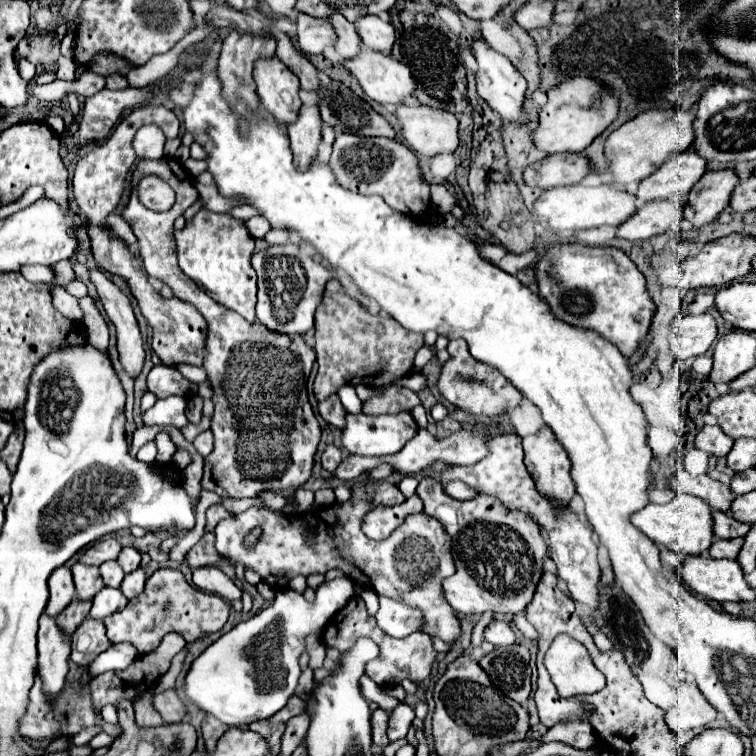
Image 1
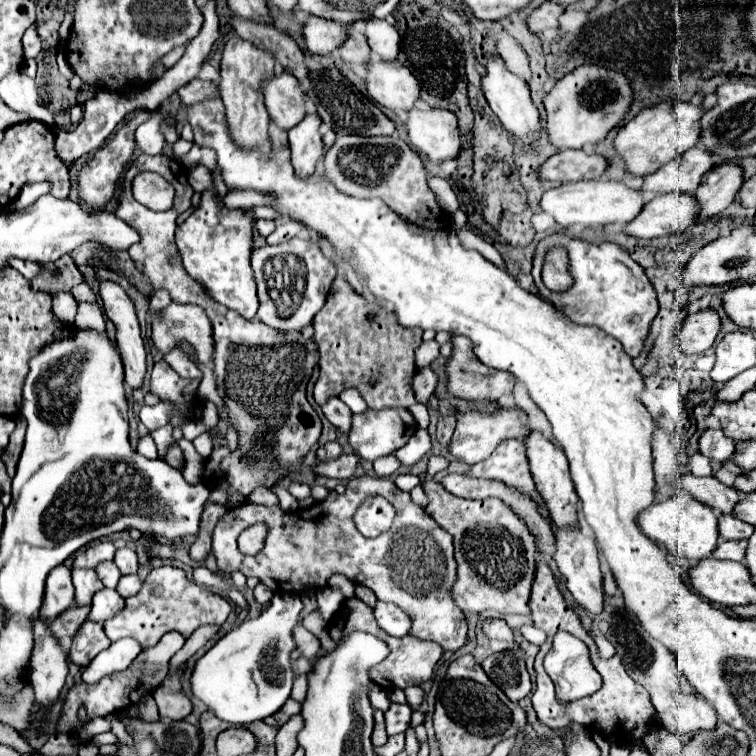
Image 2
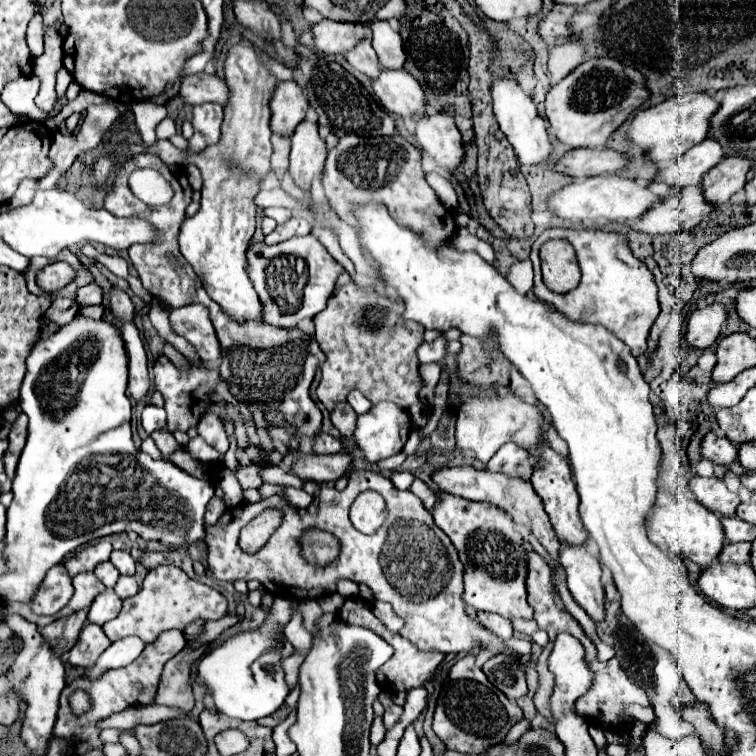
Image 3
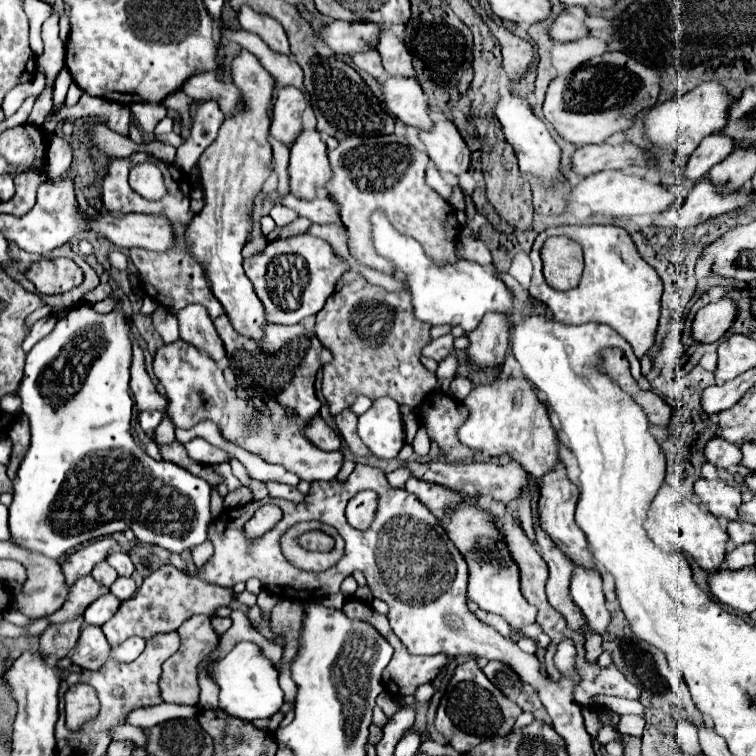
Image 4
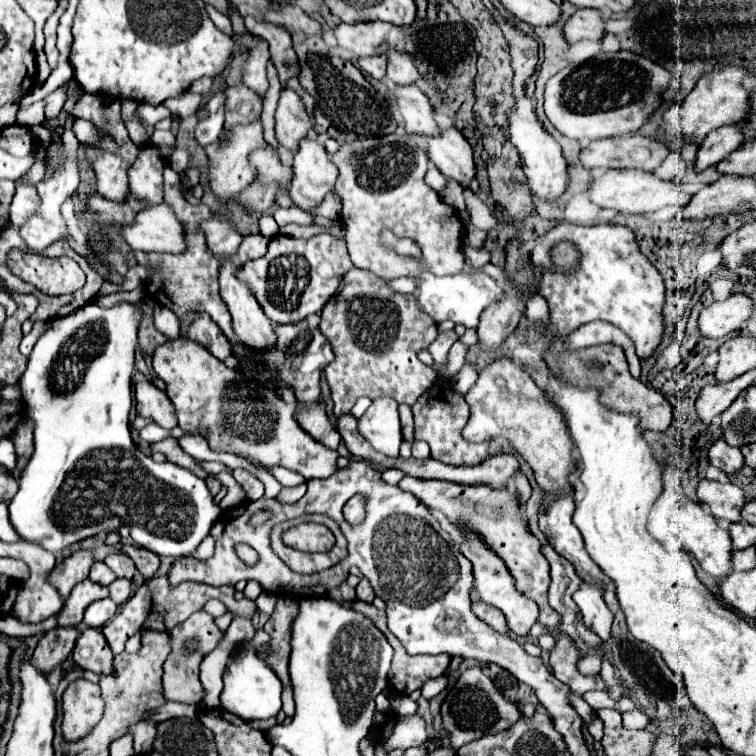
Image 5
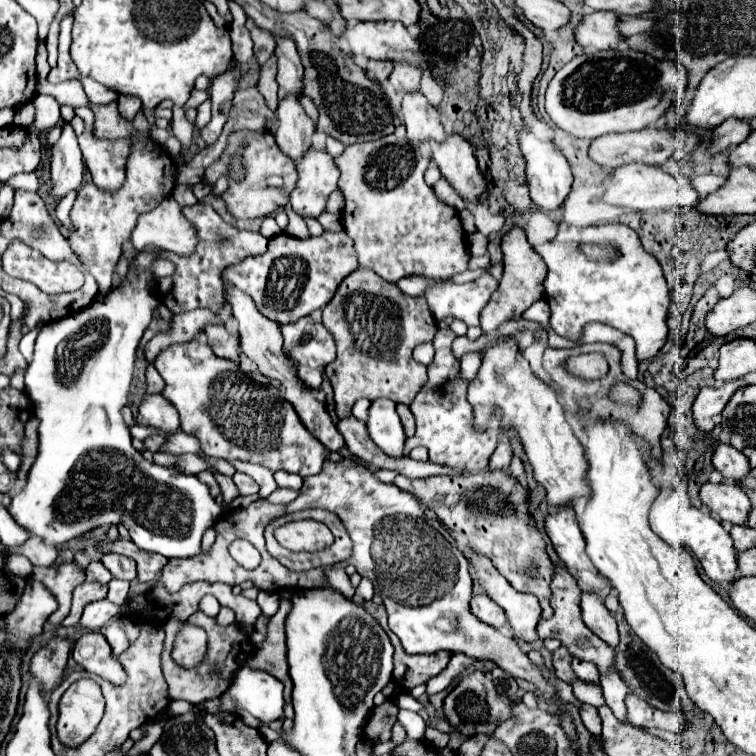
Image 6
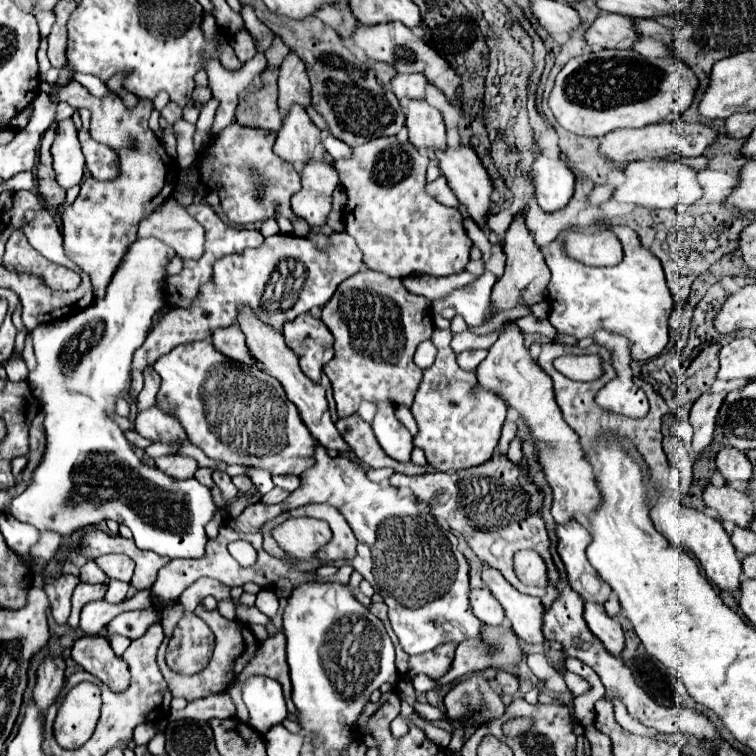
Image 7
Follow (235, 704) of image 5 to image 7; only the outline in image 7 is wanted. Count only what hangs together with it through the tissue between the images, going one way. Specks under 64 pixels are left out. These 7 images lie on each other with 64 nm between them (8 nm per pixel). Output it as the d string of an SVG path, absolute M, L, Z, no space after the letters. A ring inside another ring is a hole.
M250 676L242 682L242 700L250 712L250 726L266 734L274 724L284 722L288 708L280 682L268 676Z

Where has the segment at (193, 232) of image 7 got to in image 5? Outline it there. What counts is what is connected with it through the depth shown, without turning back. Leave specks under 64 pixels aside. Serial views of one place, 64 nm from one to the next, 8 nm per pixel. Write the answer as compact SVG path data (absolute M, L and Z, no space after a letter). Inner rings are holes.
M166 204L138 212L132 224L118 226L118 234L132 250L170 254L184 252L182 224Z

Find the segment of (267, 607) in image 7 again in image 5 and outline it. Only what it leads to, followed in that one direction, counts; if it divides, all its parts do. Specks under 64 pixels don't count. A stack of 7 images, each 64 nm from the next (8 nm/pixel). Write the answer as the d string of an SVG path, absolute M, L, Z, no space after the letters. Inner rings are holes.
M262 592L258 598L256 598L256 606L260 612L266 612L266 614L272 614L274 606L276 606L276 596L270 594L270 592Z

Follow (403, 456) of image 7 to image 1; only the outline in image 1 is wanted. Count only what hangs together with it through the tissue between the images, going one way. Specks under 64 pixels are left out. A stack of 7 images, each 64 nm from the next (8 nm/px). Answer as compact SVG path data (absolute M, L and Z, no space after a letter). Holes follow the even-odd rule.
M408 412L400 414L386 414L386 416L364 416L364 414L348 414L346 426L342 430L342 448L348 454L360 454L360 456L386 456L396 454L408 440L412 440L418 432L418 426Z

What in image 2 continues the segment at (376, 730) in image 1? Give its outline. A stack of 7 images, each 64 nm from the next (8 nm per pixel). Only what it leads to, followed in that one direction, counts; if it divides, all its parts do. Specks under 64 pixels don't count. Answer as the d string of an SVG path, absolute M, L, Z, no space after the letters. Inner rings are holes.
M376 710L374 712L374 732L372 732L372 742L374 744L384 744L388 740L386 736L386 726L384 726L384 712Z

